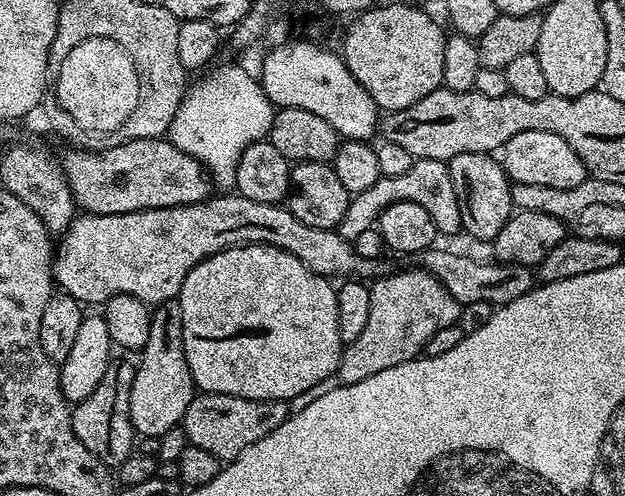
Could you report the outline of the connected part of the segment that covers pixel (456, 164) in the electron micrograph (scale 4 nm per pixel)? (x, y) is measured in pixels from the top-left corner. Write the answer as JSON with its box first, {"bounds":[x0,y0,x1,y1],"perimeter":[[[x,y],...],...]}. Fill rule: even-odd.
{"bounds":[448,152,512,240],"perimeter":[[[464,152],[450,159],[448,165],[452,184],[456,184],[456,196],[460,200],[462,230],[470,233],[474,238],[493,240],[500,232],[500,228],[504,228],[512,213],[510,201],[512,183],[506,177],[501,161],[490,154]]]}

